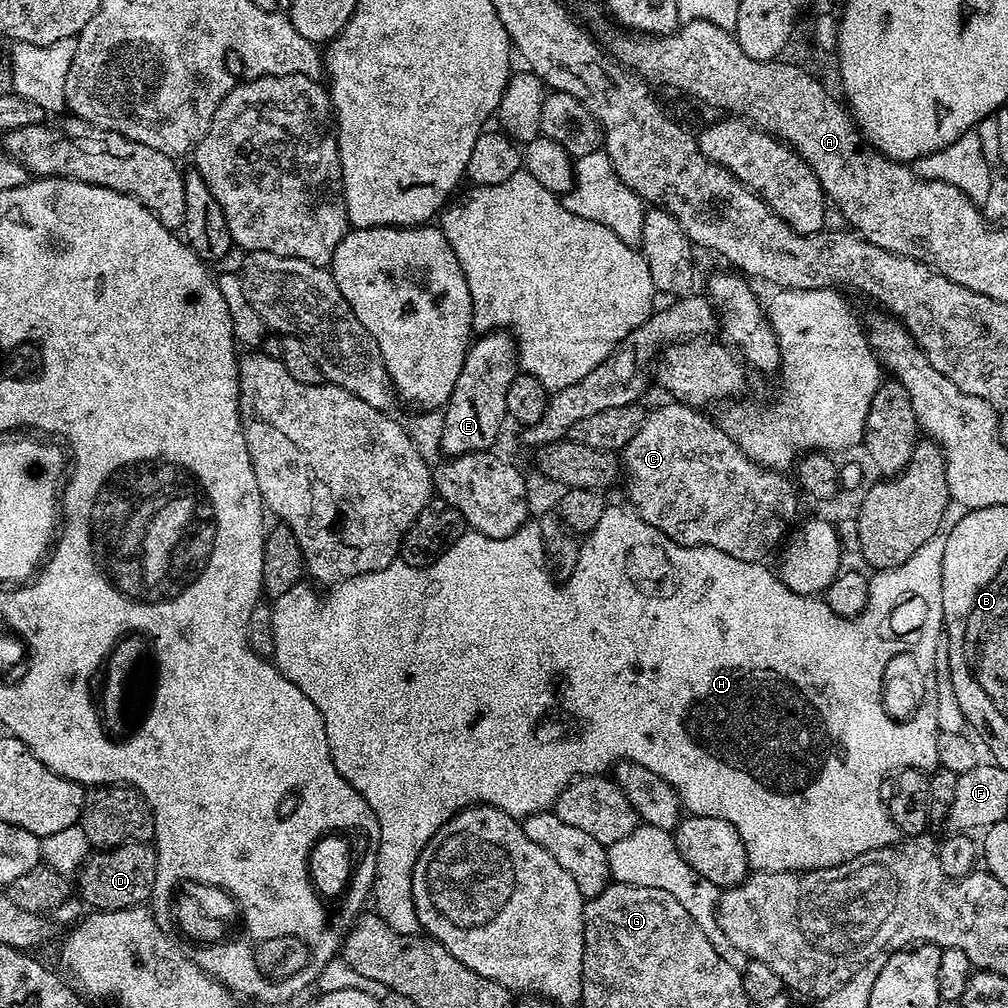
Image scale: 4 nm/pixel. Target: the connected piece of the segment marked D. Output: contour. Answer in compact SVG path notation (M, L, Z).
M145 842L123 844L117 848L101 851L87 861L83 876L84 884L88 887L88 900L93 904L93 909L119 912L121 908L135 908L143 905L151 897L156 877L155 847Z

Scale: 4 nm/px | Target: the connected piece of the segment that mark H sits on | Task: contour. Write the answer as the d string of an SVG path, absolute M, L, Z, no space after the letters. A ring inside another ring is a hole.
M621 504L605 507L602 522L583 537L577 566L571 579L562 586L557 586L550 575L540 525L532 522L525 528L517 527L512 535L504 538L484 537L480 532L465 530L462 538L458 538L454 546L447 548L431 564L419 568L394 562L382 570L351 576L331 589L332 597L325 604L307 588L307 583L301 582L286 590L286 594L271 605L276 671L294 682L294 686L314 702L324 723L334 766L340 776L346 778L362 798L366 798L370 810L374 810L378 818L380 839L374 848L376 880L379 887L381 884L388 888L388 904L378 903L375 911L399 933L415 936L421 931L416 899L412 893L412 871L420 852L432 841L432 833L452 819L458 810L477 804L497 808L517 818L547 812L555 805L561 788L581 776L603 773L604 760L612 755L629 758L646 766L646 770L654 770L654 774L661 776L676 791L689 813L710 816L715 810L738 830L751 867L770 872L833 868L858 858L858 854L891 845L892 839L898 836L898 829L890 818L885 797L880 797L884 775L899 760L912 760L916 768L935 769L939 765L937 729L931 728L927 719L922 719L918 728L892 728L890 720L868 722L860 718L862 714L854 710L852 662L862 658L862 646L866 646L864 634L868 634L868 628L874 628L874 618L880 618L884 612L888 614L886 606L892 606L890 614L898 614L890 616L890 622L892 626L902 628L900 632L924 628L932 638L942 638L934 636L934 632L940 632L936 626L944 626L942 558L946 554L947 531L941 530L930 538L930 542L918 546L902 566L877 571L869 579L864 608L859 615L849 618L840 616L823 599L794 594L764 562L744 560L717 548L688 548L684 544L675 544L666 534L650 526L650 522L643 520L635 507ZM572 580L592 580L592 588L600 588L600 596L608 596L608 644L584 644L584 628L592 628L592 620L576 620L576 584ZM616 612L640 612L640 620L632 620L632 628L616 628Z

